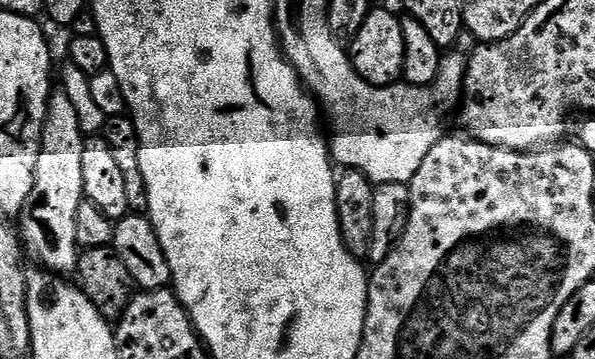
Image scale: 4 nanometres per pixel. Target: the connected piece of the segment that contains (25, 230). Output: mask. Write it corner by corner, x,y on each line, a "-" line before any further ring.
63,90
50,91
39,162
35,166
35,186
21,211
19,231
28,255
32,259
34,256
42,269
58,274
72,273
77,267
79,249
75,242
75,213
85,199
83,146
86,139
71,98
67,98

